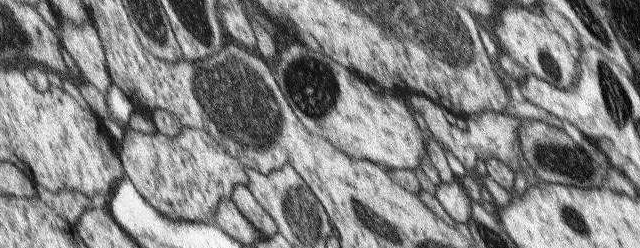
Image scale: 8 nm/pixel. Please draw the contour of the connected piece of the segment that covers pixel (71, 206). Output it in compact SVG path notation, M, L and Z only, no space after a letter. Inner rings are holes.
M38 185L38 191L50 207L60 214L68 216L75 223L77 218L94 207L91 197L84 195L84 193L78 193L78 191L72 191L72 189L64 189L62 193L54 193L50 189L46 189L44 185Z

